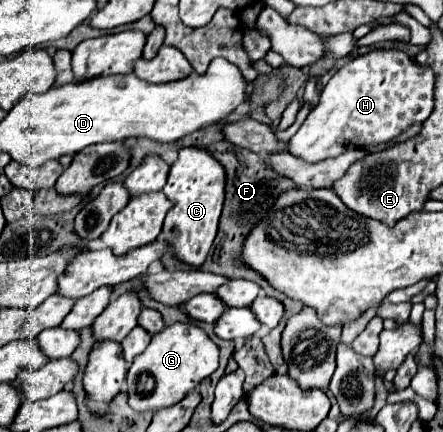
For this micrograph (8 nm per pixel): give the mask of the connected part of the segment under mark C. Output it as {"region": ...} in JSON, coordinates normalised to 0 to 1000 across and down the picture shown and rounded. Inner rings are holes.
{"region":[[[415,340],[402,350],[402,368],[384,387],[379,419],[366,438],[370,451],[393,465],[393,479],[379,488],[361,544],[388,572],[388,586],[402,604],[433,618],[451,618],[465,604],[492,530],[492,507],[506,470],[506,424],[506,387],[460,345]],[[388,535],[402,535],[402,549],[388,553]]]}

